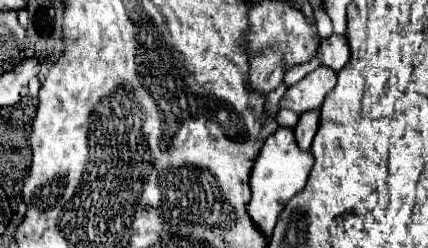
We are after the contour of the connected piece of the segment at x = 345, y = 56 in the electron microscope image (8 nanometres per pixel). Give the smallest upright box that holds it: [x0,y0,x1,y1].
[321,36,349,72]

